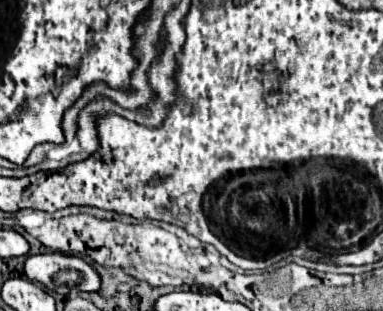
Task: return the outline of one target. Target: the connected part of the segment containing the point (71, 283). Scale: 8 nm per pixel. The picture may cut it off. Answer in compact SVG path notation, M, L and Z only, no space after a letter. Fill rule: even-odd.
M55 252L27 256L23 272L29 280L41 282L57 294L69 294L71 290L93 292L101 284L99 274L85 260Z

